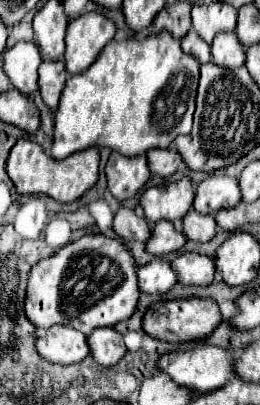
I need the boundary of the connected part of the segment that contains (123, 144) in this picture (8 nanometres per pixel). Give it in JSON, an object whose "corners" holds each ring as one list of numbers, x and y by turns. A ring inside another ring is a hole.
{"corners":[[161,31,159,35,149,35,143,41,111,41,109,45,105,45,97,61,85,73,67,77,55,113,55,135,51,155,55,159,65,159,89,147,109,147,111,151,117,151,125,157,137,157,145,155,149,149,155,147,169,149,175,137,191,131,199,67,199,61,183,53,179,39,175,39,167,31]]}

